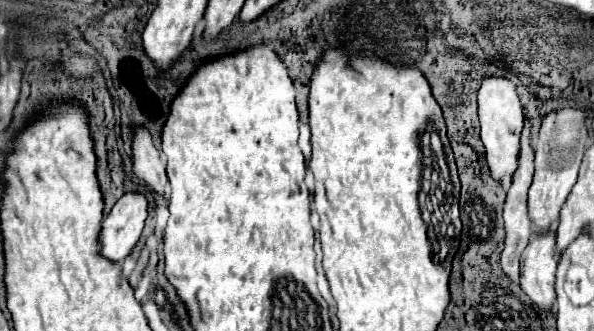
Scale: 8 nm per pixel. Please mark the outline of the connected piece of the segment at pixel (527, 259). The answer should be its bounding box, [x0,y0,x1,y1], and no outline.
[521,229,557,311]

